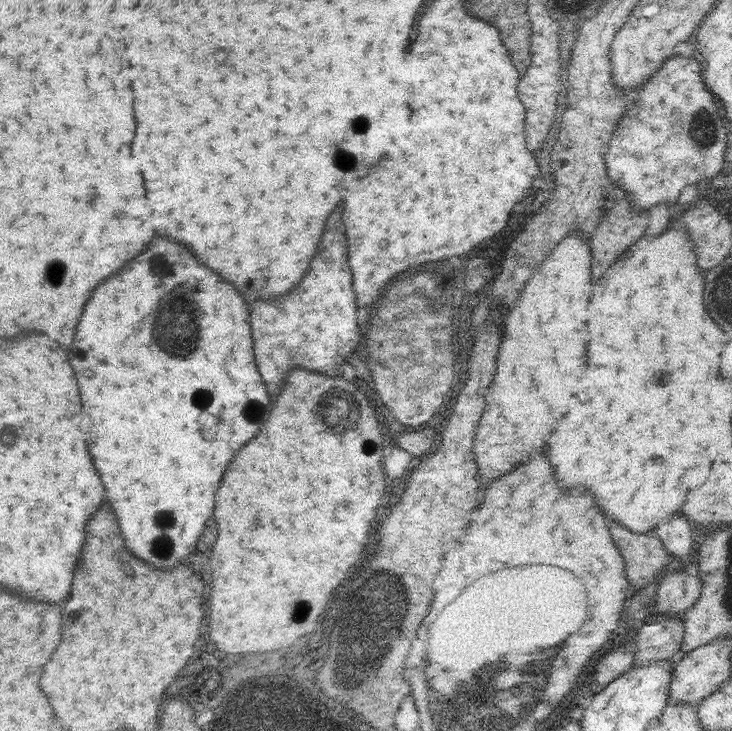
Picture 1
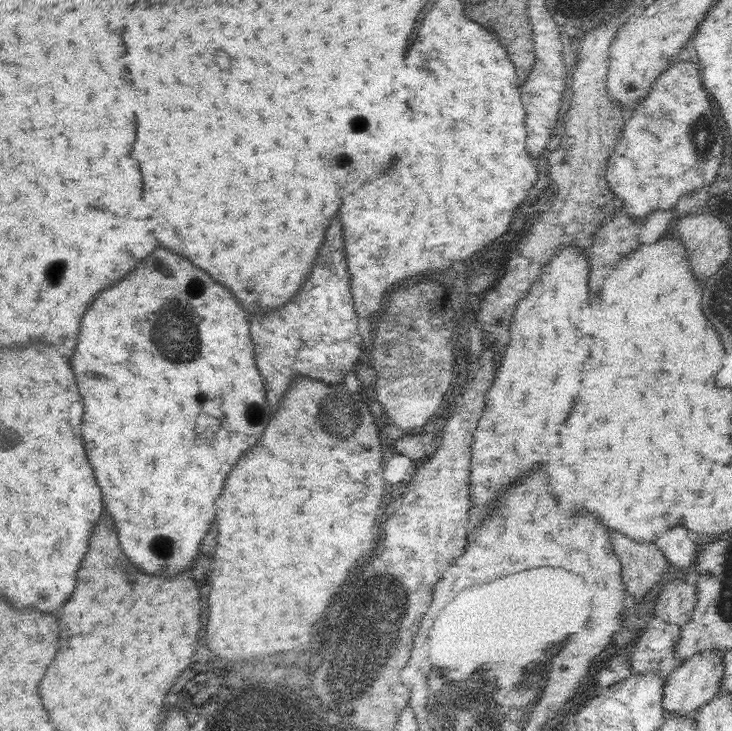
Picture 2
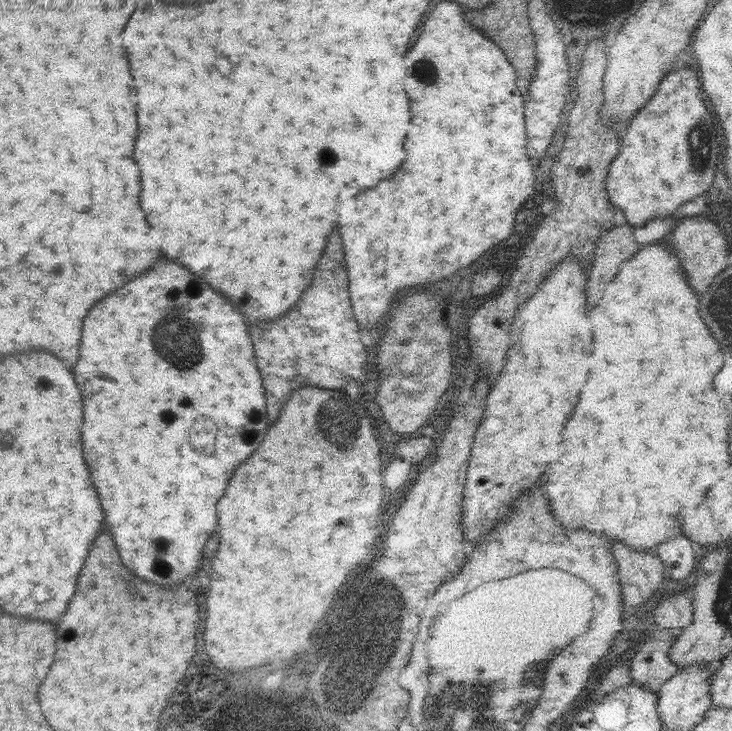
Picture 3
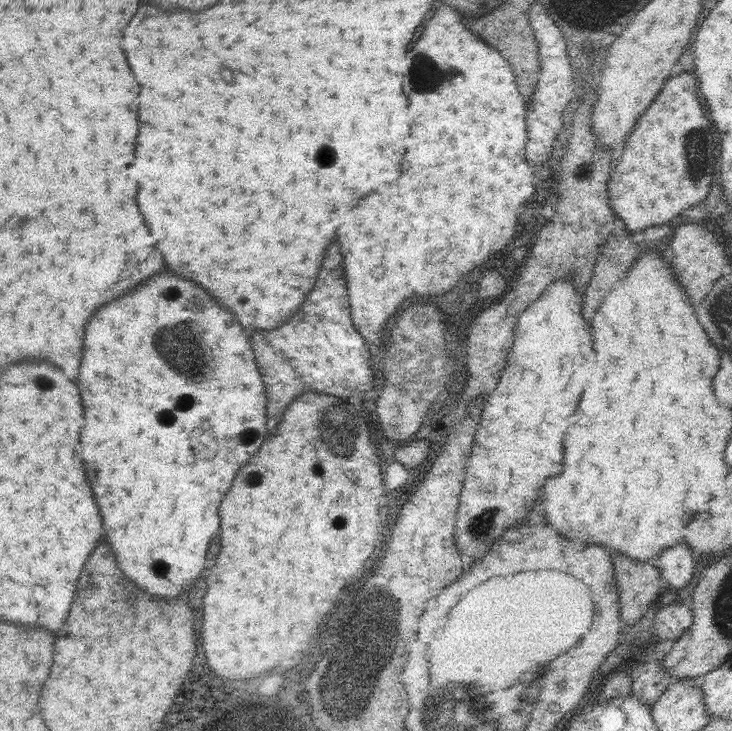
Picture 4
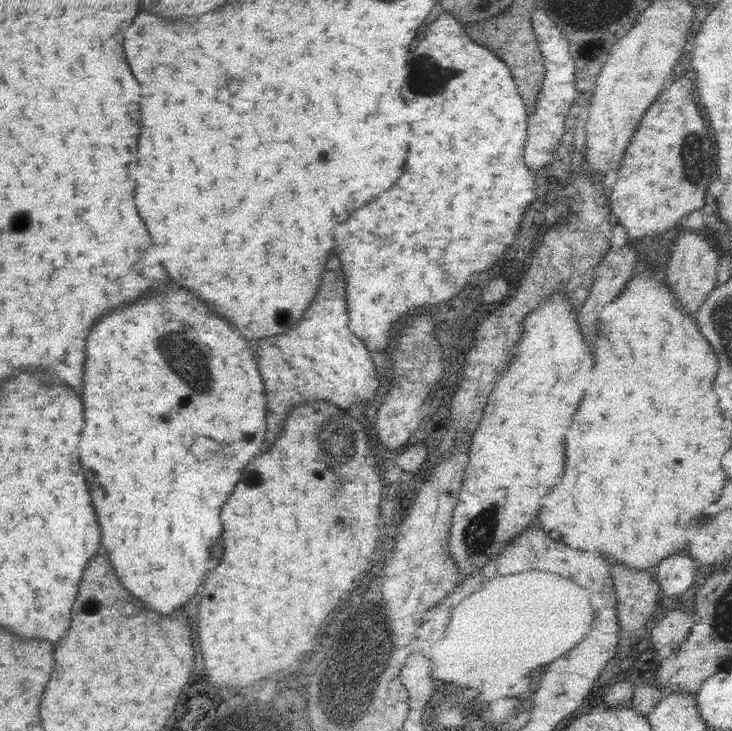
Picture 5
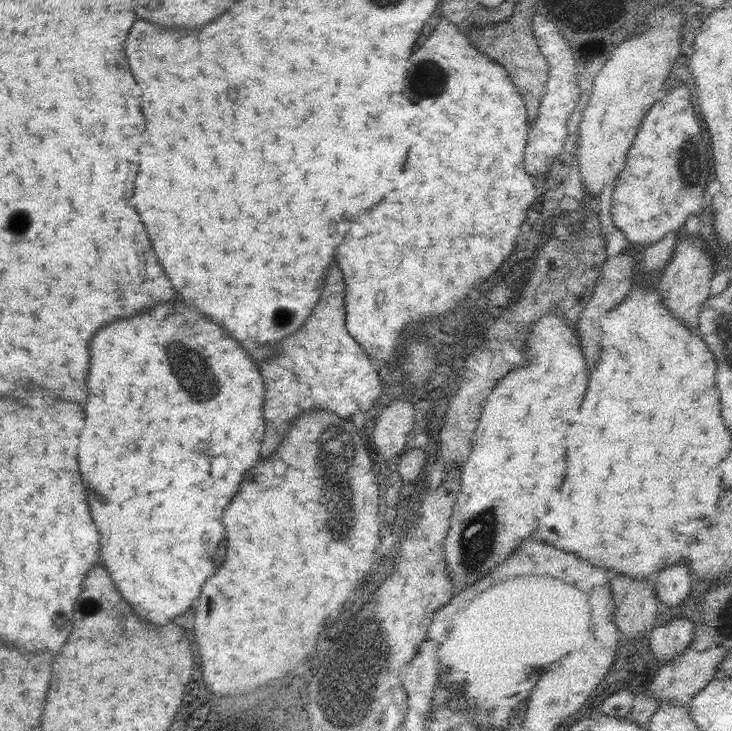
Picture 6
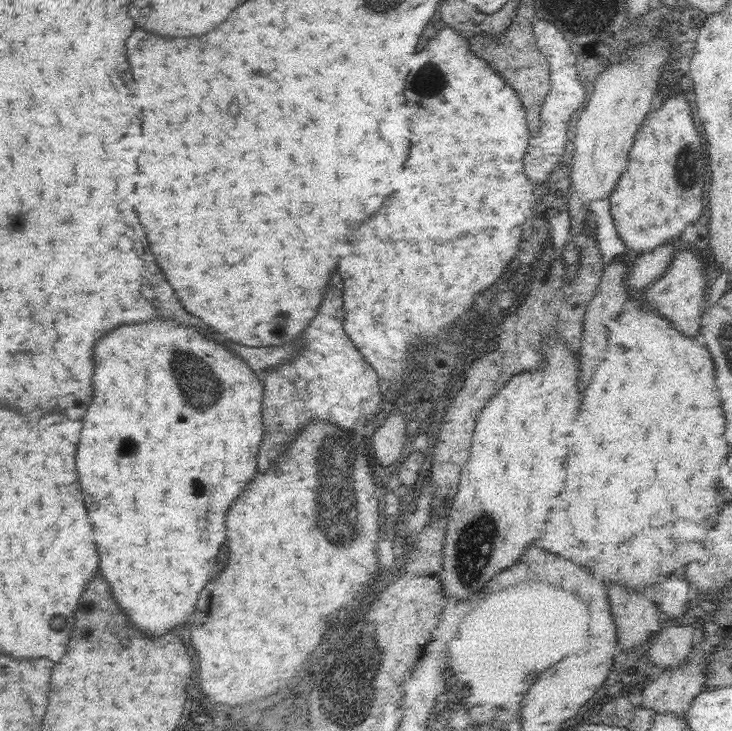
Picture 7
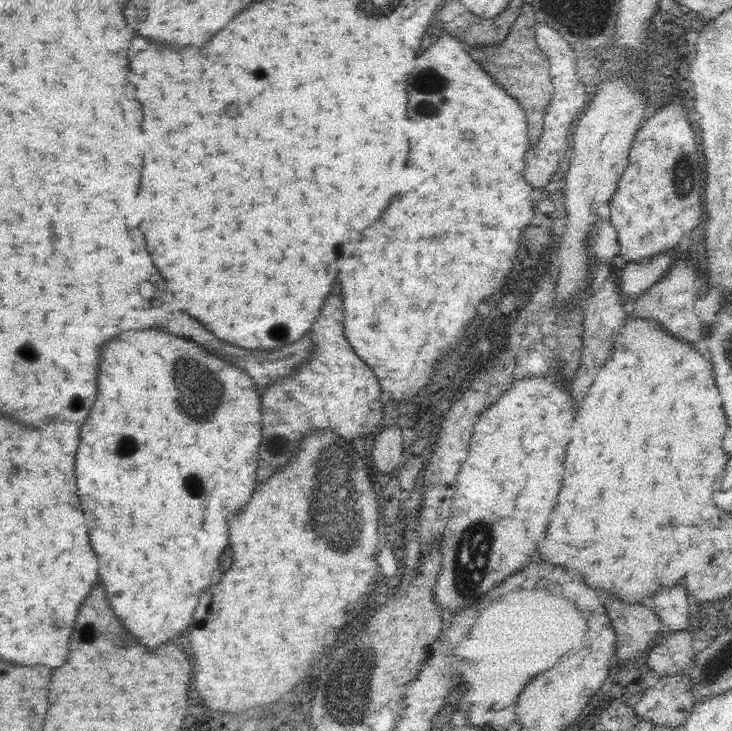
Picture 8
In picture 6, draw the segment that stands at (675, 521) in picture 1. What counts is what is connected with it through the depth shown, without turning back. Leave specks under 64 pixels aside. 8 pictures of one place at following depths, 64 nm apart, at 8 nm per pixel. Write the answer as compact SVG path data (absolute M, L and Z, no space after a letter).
M677 562L658 572L656 580L650 582L658 595L662 607L672 608L680 602L686 602L692 588L692 574L687 562Z

